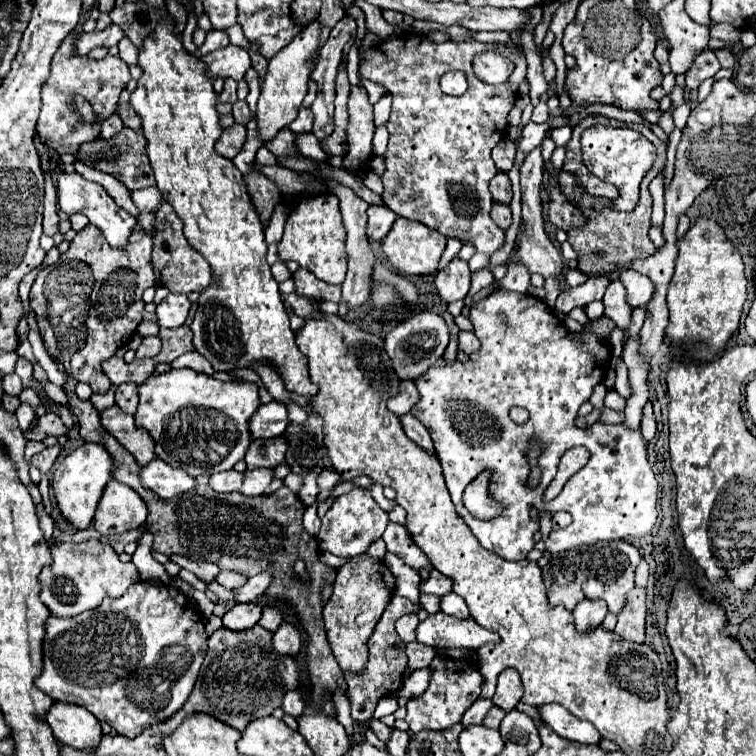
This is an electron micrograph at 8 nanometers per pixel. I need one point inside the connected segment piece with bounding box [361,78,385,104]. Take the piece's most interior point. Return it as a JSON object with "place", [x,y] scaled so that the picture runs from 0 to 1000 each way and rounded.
{"place":[496,120]}

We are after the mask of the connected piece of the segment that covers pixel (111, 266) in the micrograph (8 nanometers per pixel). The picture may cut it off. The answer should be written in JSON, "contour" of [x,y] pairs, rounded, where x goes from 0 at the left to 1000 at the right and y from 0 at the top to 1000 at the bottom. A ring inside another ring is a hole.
{"contour":[[[115,296],[99,310],[91,331],[81,336],[73,349],[54,357],[49,370],[44,373],[38,394],[41,407],[49,418],[60,460],[73,476],[81,476],[89,492],[94,492],[104,505],[120,508],[123,519],[128,521],[139,521],[147,513],[147,503],[136,492],[134,479],[147,474],[157,458],[165,458],[189,423],[192,399],[187,392],[197,378],[205,376],[205,360],[200,354],[200,325],[200,315],[187,304],[187,299],[179,299],[179,307],[173,310],[173,323],[163,331],[155,331],[139,323],[131,302]]]}

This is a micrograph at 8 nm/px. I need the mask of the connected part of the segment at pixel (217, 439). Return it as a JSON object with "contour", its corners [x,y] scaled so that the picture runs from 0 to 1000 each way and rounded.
{"contour":[[[229,487],[218,495],[200,497],[184,511],[184,540],[179,545],[179,561],[189,563],[208,585],[208,603],[226,616],[247,622],[253,630],[282,627],[306,622],[311,611],[321,608],[329,587],[329,556],[345,537],[343,511],[324,503],[290,503],[271,492],[258,492],[253,487]]]}

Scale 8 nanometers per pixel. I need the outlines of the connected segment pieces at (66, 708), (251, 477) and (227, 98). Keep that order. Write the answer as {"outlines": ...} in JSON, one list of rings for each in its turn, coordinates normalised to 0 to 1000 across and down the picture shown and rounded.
{"outlines":[[[[73,929],[60,952],[81,984],[102,992],[126,992],[136,976],[131,952],[118,939],[97,931]]],[[[340,619],[324,624],[324,638],[319,651],[327,656],[343,656],[353,648],[353,643],[361,638],[361,622],[358,619]]],[[[300,103],[298,106],[298,114],[295,114],[295,122],[290,127],[292,135],[311,135],[313,132],[313,108],[308,103]]]]}

